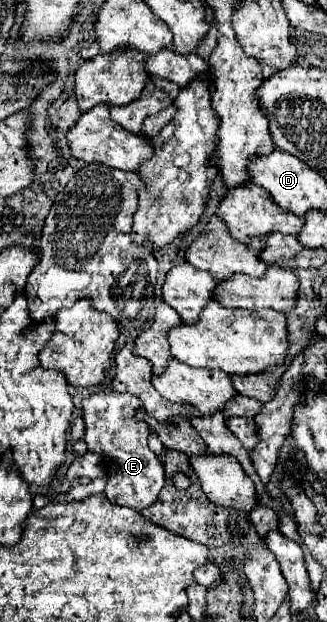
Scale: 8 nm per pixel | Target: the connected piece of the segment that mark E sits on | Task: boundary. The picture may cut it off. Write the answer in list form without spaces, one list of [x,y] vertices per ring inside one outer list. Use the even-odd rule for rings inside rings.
[[[92,394],[82,400],[82,418],[86,426],[84,442],[88,452],[108,460],[106,472],[106,490],[108,500],[128,506],[132,510],[144,510],[154,500],[158,500],[158,492],[164,484],[164,466],[158,456],[148,446],[150,428],[146,422],[136,420],[134,412],[140,408],[140,400],[134,394]]]

